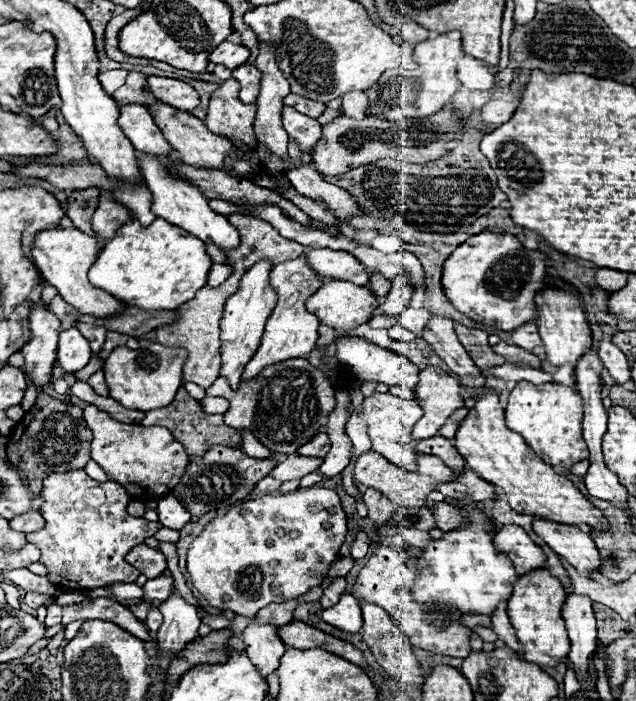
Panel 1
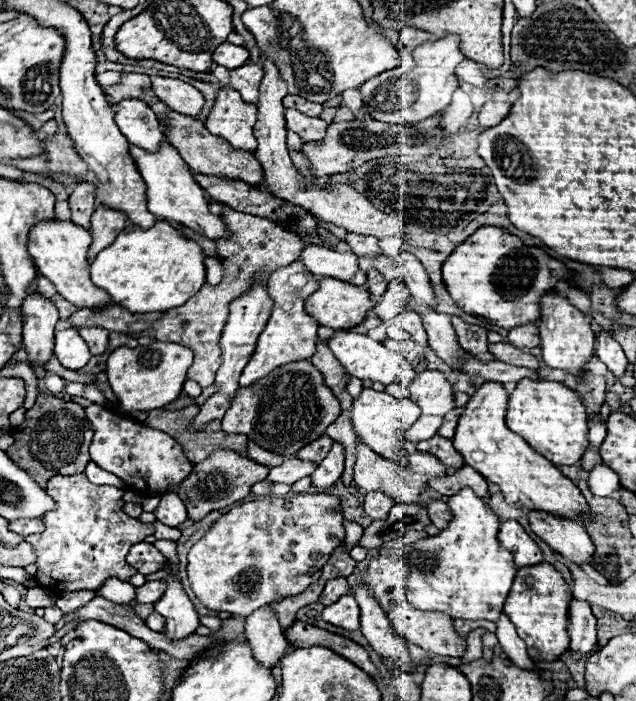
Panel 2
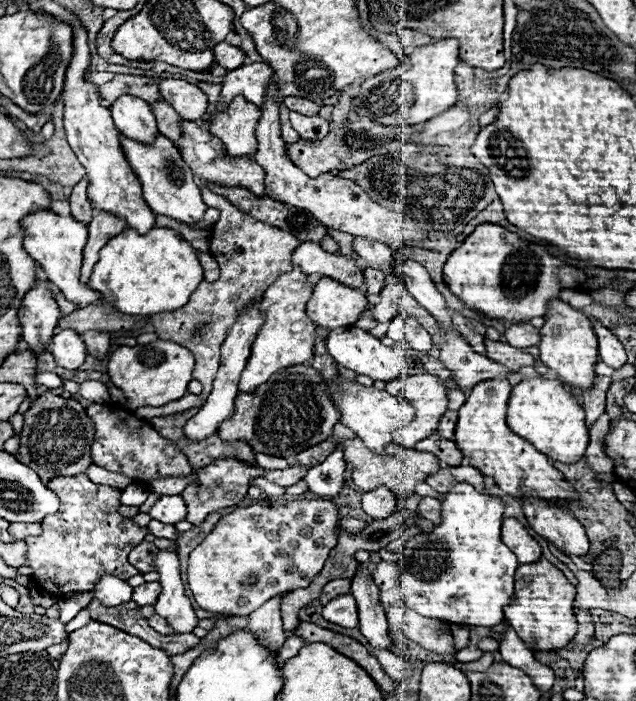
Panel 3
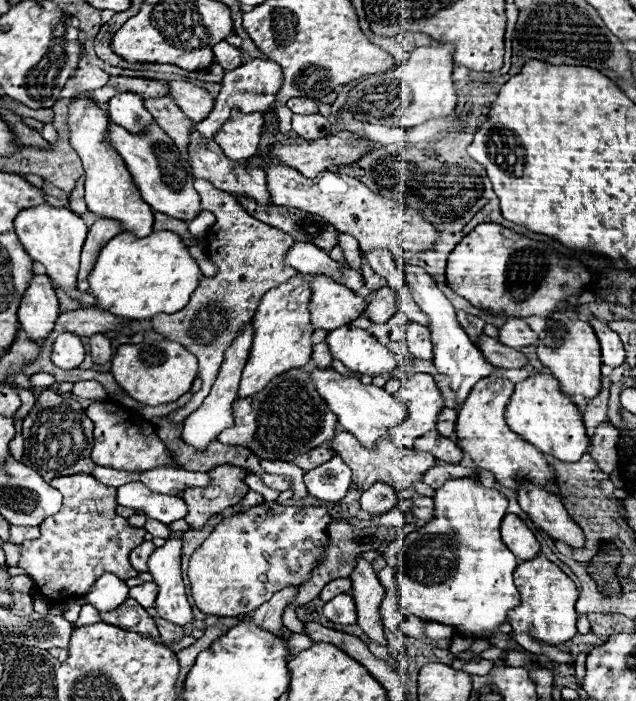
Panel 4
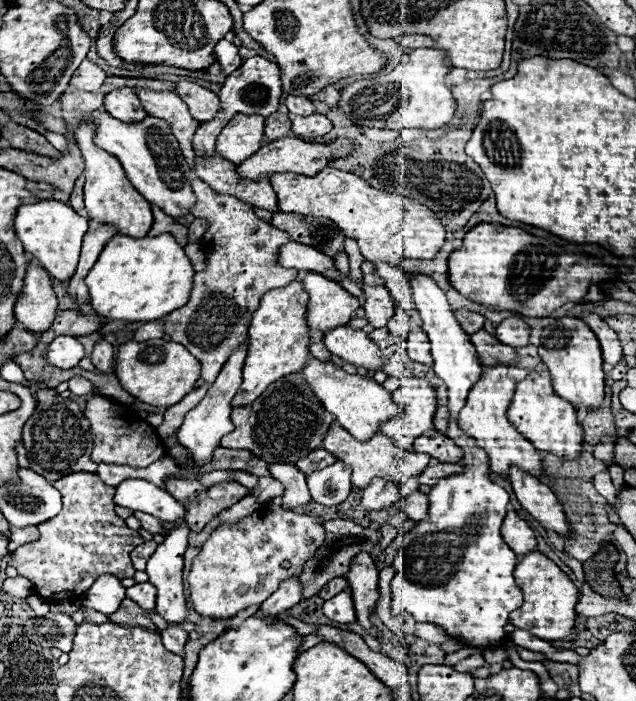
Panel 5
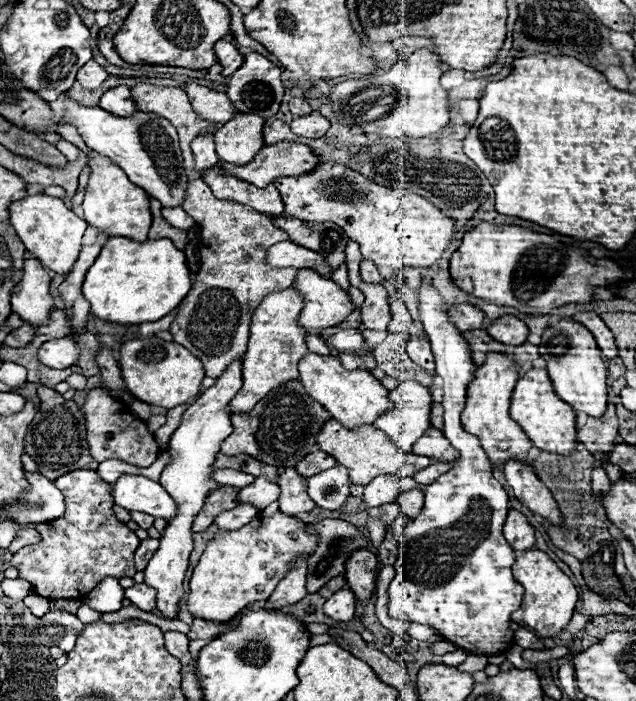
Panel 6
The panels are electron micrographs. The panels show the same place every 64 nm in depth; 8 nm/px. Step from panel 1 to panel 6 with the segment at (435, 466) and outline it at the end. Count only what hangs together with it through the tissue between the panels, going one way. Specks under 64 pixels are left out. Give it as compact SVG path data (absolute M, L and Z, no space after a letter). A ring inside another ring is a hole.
M330 418L320 434L316 436L318 448L326 454L330 454L332 458L336 458L336 462L344 468L348 468L350 480L354 484L366 486L372 478L380 476L380 474L398 474L398 476L414 476L416 472L424 470L430 460L424 456L416 456L416 454L406 454L400 452L400 448L396 448L396 444L392 444L388 440L388 436L384 436L384 432L376 430L374 426L360 426L356 430L350 430L346 426L342 426L340 422L336 422L334 418Z

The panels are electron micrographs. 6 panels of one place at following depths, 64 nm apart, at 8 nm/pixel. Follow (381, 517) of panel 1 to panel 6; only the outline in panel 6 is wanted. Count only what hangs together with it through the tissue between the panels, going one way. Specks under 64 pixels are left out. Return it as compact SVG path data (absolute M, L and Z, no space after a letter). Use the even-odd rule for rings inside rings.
M382 474L376 476L366 488L364 488L364 502L366 506L382 506L382 504L390 504L396 500L396 496L400 494L398 488L400 476L392 476L392 474Z

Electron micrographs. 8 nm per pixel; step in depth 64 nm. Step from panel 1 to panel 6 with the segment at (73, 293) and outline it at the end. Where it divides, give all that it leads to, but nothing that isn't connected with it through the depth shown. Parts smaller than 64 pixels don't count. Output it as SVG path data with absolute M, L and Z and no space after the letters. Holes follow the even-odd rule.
M32 194L22 200L16 200L10 204L10 222L20 240L24 242L26 250L32 252L44 266L48 266L56 274L68 274L72 270L72 264L80 254L82 236L88 224L86 220L78 218L64 204L64 200L48 194Z

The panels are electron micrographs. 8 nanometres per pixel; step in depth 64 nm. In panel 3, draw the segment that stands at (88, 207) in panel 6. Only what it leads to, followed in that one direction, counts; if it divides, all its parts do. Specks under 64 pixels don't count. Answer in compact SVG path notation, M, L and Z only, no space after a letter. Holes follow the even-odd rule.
M74 20L72 30L76 32L76 60L72 60L72 64L68 66L64 82L64 128L70 148L76 152L78 160L86 168L88 200L92 202L94 210L120 216L130 228L146 234L154 228L154 212L144 202L140 182L136 180L136 176L132 176L132 168L128 168L128 160L124 160L124 152L120 152L120 132L114 128L110 110L102 106L98 88L84 80L84 72L90 64L86 32L78 20Z

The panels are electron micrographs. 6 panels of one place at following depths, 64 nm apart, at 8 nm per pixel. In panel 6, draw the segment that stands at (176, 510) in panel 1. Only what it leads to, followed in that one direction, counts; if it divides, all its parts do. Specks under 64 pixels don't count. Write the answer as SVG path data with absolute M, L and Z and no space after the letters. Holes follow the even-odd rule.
M132 474L120 476L114 482L112 496L118 506L126 510L144 512L154 518L170 520L176 514L176 506L170 494L158 482L146 476L132 476Z

